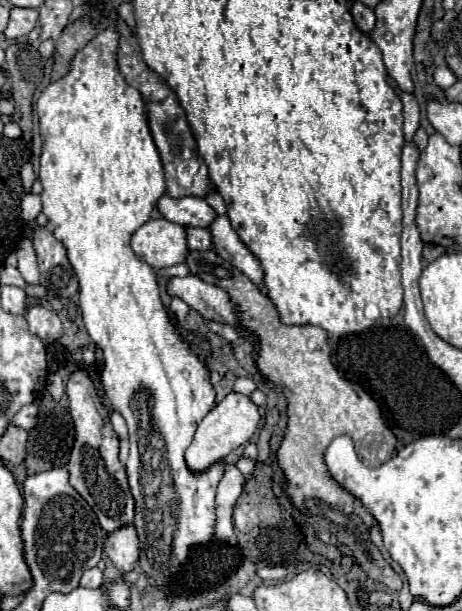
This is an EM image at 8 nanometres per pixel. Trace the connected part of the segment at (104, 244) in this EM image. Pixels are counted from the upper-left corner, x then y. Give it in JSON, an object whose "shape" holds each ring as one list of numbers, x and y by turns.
{"shape":[[110,26,110,28,104,28,100,30,82,50,78,50,70,62,70,68,68,72,50,82,46,86,46,90,42,92,42,96,38,98,36,102,36,114,38,114,38,120,40,120,40,134,42,134,42,156,40,156,40,172,38,172,38,178,42,182,42,212,48,216,48,228,52,230,52,234,64,244,66,252,68,252,68,260,78,276,78,282,80,282,80,310,82,310,82,316,84,316,84,324,86,324,86,330,90,334,90,338,102,346,102,352,104,352,104,368,102,368,102,384,104,384,104,392,106,392,106,398,110,400,110,404,114,406,114,410,118,410,126,424,128,424,128,432,130,432,130,456,128,456,128,462,126,462,126,470,128,470,128,482,130,482,130,490,132,490,132,496,136,500,136,530,138,530,138,538,140,538,140,568,156,578,156,584,162,586,166,584,168,580,172,580,172,576,178,572,178,568,186,562,188,558,188,550,192,546,198,546,198,544,206,544,212,536,214,536,214,494,216,494,216,484,224,472,224,462,212,466,210,470,206,470,204,474,192,474,188,468,186,468,186,462,184,462,184,450,188,448,188,444,192,442,194,438,194,432,200,424,200,420,210,412,212,404,214,404,214,388,212,384,208,382,208,370,204,366,204,362,198,360,196,354,190,352,190,342,182,340,180,332,168,322,168,314,160,302,160,290,158,290,158,284,156,284,156,276,154,276,154,270,152,266,148,266,146,262,138,260,130,248,130,236,150,218,152,210,154,210,154,204,156,200,166,192,166,184,164,184,164,170,162,170,162,160,158,156,158,150,156,150,156,144,152,140,152,134,150,134,150,126,148,126,148,110,146,110,146,102,142,100,142,94,132,88,124,76,120,74,118,70,118,60,116,60,116,52,118,52,118,40,120,40,120,32,116,26]]}

